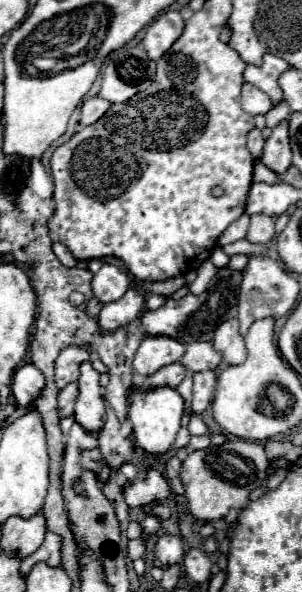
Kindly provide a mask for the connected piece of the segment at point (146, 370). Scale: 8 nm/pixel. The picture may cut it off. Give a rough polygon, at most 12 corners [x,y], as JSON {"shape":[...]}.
{"shape":[[146,336],[132,368],[150,376],[178,362],[184,346],[166,336]]}

